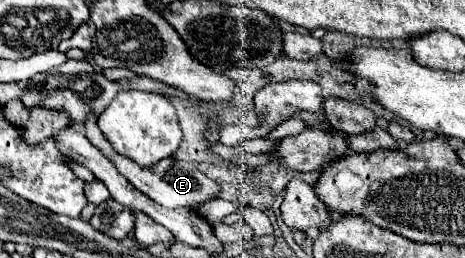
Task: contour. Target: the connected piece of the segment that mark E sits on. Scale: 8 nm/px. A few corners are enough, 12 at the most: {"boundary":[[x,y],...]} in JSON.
{"boundary":[[96,116],[88,140],[118,172],[164,208],[196,210],[218,182],[174,156],[150,168],[112,152]]}

